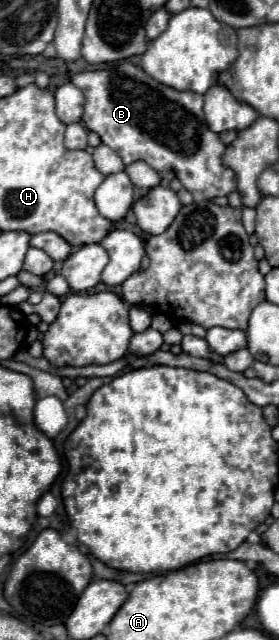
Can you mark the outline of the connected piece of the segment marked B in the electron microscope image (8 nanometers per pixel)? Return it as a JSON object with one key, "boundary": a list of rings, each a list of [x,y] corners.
{"boundary":[[[122,62],[110,70],[78,72],[72,76],[72,82],[86,94],[86,114],[82,122],[102,138],[102,144],[116,150],[126,166],[144,160],[156,172],[174,170],[184,188],[202,192],[206,200],[228,196],[236,190],[234,172],[222,164],[226,146],[218,134],[206,126],[202,94],[180,92],[154,82],[152,76],[132,62]]]}

